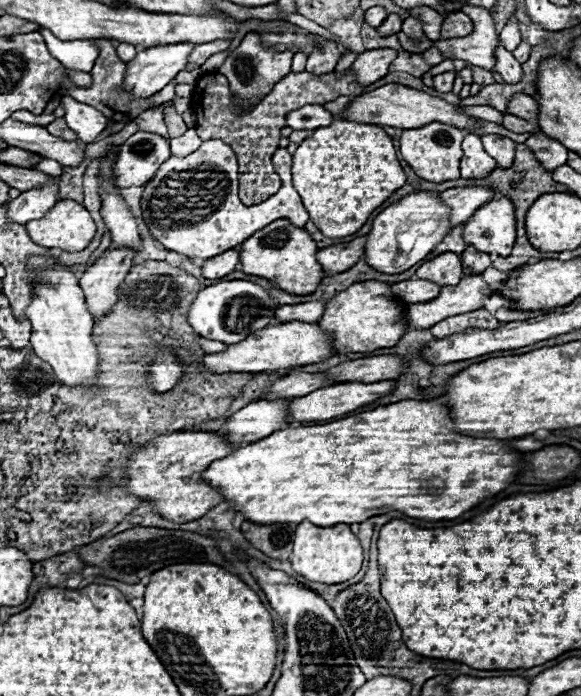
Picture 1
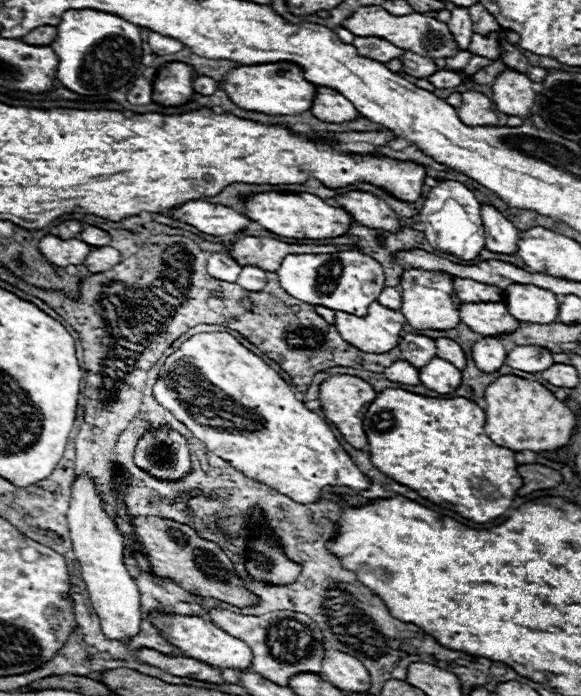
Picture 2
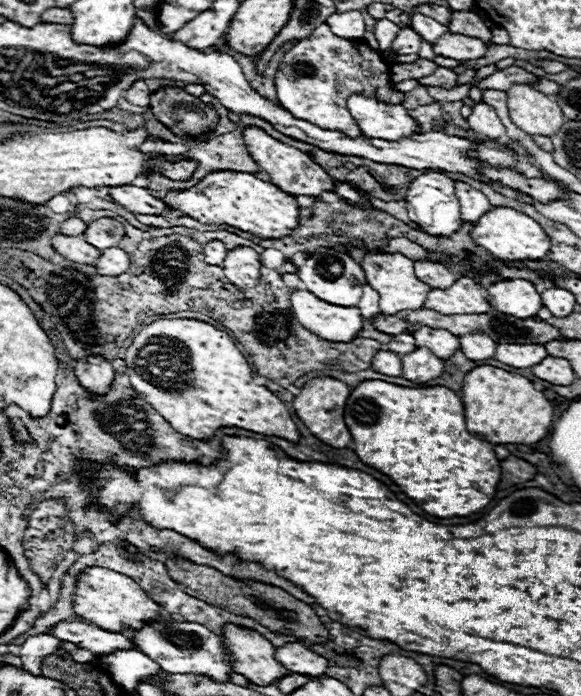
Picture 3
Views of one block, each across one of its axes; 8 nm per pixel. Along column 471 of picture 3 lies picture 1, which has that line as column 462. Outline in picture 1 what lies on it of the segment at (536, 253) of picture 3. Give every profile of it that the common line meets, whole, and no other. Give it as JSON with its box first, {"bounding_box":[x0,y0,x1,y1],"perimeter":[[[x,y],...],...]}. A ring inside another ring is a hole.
{"bounding_box":[462,198,516,256],"perimeter":[[[496,198],[482,206],[466,224],[462,232],[466,244],[480,252],[496,252],[498,256],[510,256],[516,242],[516,216],[514,204],[508,198]]]}

